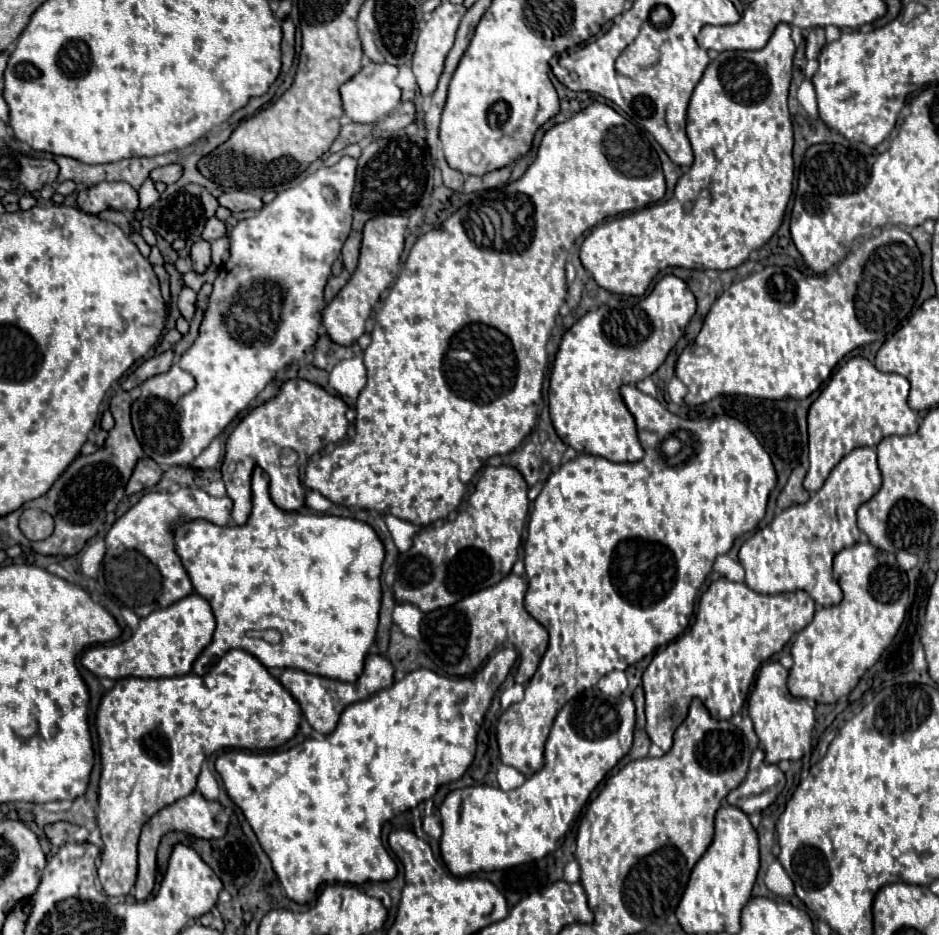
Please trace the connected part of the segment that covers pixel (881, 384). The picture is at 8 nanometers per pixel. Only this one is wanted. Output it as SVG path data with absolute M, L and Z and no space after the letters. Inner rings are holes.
M855 356L837 368L809 408L809 470L805 488L817 492L827 480L827 472L851 450L859 446L877 446L887 436L915 434L919 428L917 412L907 406L909 380L901 374L879 372L867 358Z

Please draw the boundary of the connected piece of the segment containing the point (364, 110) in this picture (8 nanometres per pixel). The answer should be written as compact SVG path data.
M367 64L357 76L341 86L341 102L345 116L355 124L371 124L387 116L401 102L401 90L395 84L397 68L391 64Z

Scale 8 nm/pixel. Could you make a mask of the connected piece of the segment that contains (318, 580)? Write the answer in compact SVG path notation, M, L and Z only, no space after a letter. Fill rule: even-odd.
M255 466L255 470L253 470L251 490L253 490L253 510L251 510L251 516L249 516L247 524L243 524L243 526L215 526L215 524L211 524L207 520L191 520L187 524L181 524L175 530L175 552L179 554L187 574L191 578L193 590L211 604L213 616L215 616L215 622L217 622L217 628L215 628L211 644L193 662L193 672L197 676L203 676L203 672L207 672L207 668L211 664L215 664L215 660L219 660L225 652L229 652L231 648L241 648L241 650L249 652L251 656L255 656L265 668L297 668L297 670L303 670L303 672L309 672L309 674L315 674L315 676L325 676L325 678L333 678L333 680L341 680L341 682L355 682L361 676L361 672L363 672L363 660L367 656L367 650L375 642L377 620L379 620L379 606L381 606L379 574L381 574L381 564L383 564L383 556L385 556L385 548L383 548L379 536L375 534L375 530L369 524L365 524L361 520L341 518L341 516L325 516L325 514L287 512L287 510L277 508L273 504L271 496L269 496L269 490L267 490L267 474L259 466ZM261 628L281 630L281 642L279 644L253 642L251 638L245 636L247 630L261 630Z

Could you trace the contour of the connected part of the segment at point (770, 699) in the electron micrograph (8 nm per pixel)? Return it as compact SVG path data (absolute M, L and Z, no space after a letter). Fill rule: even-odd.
M765 662L759 670L755 688L749 696L749 716L755 734L765 748L765 762L777 764L781 760L799 760L811 748L811 730L815 724L813 708L803 698L793 698L787 690L787 670L779 662Z

